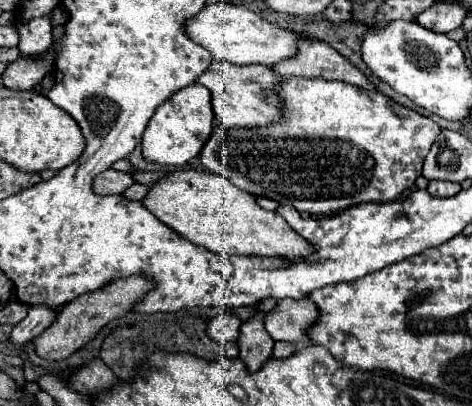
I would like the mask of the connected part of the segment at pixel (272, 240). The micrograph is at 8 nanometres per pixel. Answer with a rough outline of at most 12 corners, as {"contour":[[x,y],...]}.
{"contour":[[167,170],[141,204],[219,254],[311,246],[219,174]]}

